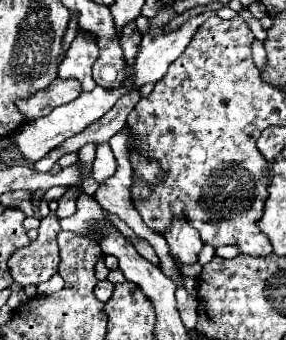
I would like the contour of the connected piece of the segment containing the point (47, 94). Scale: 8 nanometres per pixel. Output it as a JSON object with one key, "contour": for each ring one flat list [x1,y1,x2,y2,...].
{"contour":[[55,79,49,87,41,89,39,93,27,97,27,99,17,99,17,109,19,113,33,121,35,117,43,117,47,113,51,113,57,105,65,105,69,101,73,101,75,97,79,97,81,89,77,81,63,81,63,79]]}

